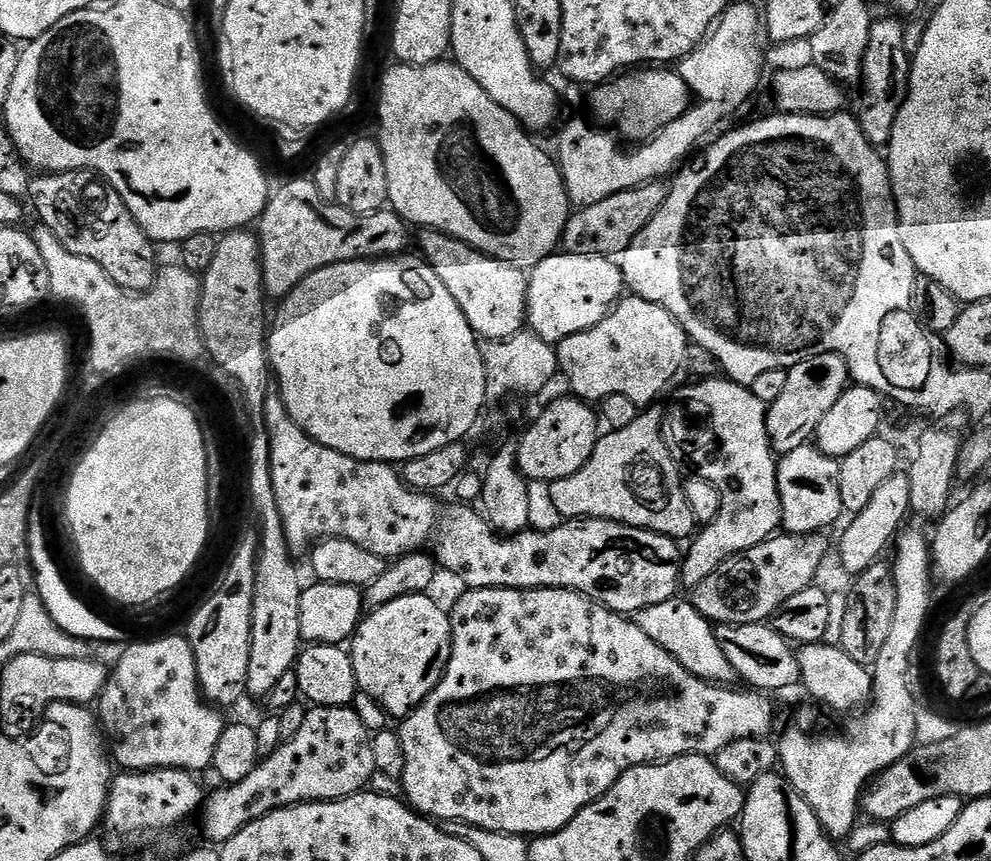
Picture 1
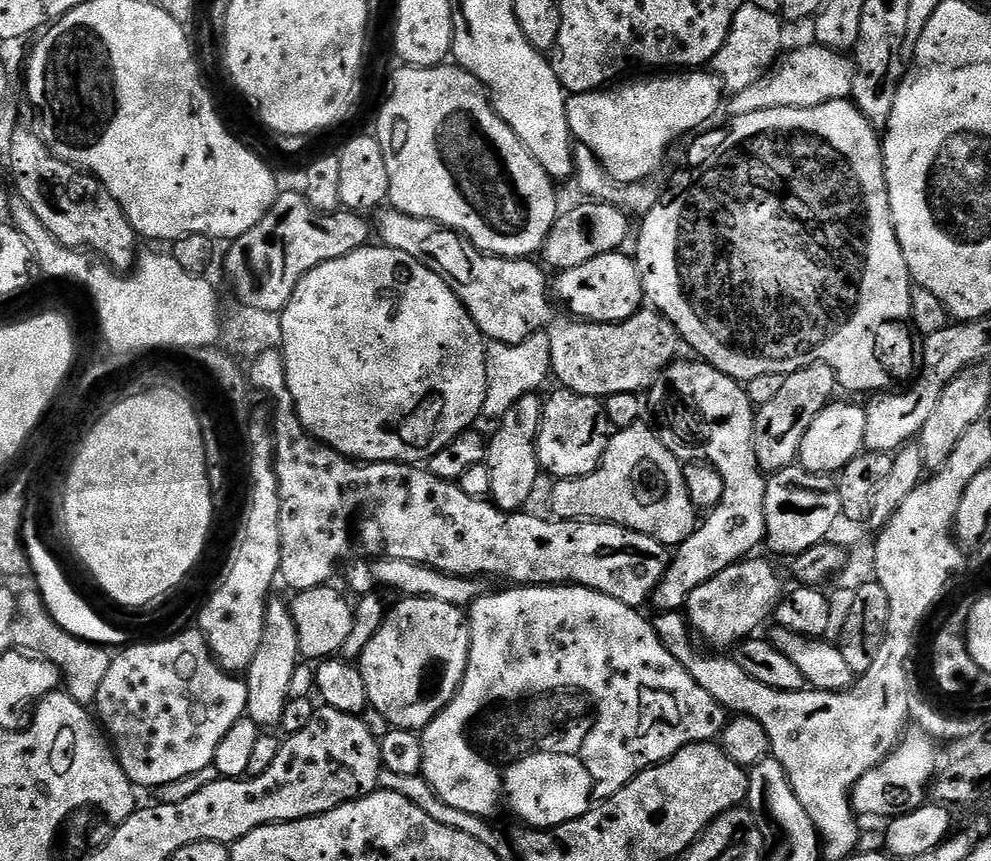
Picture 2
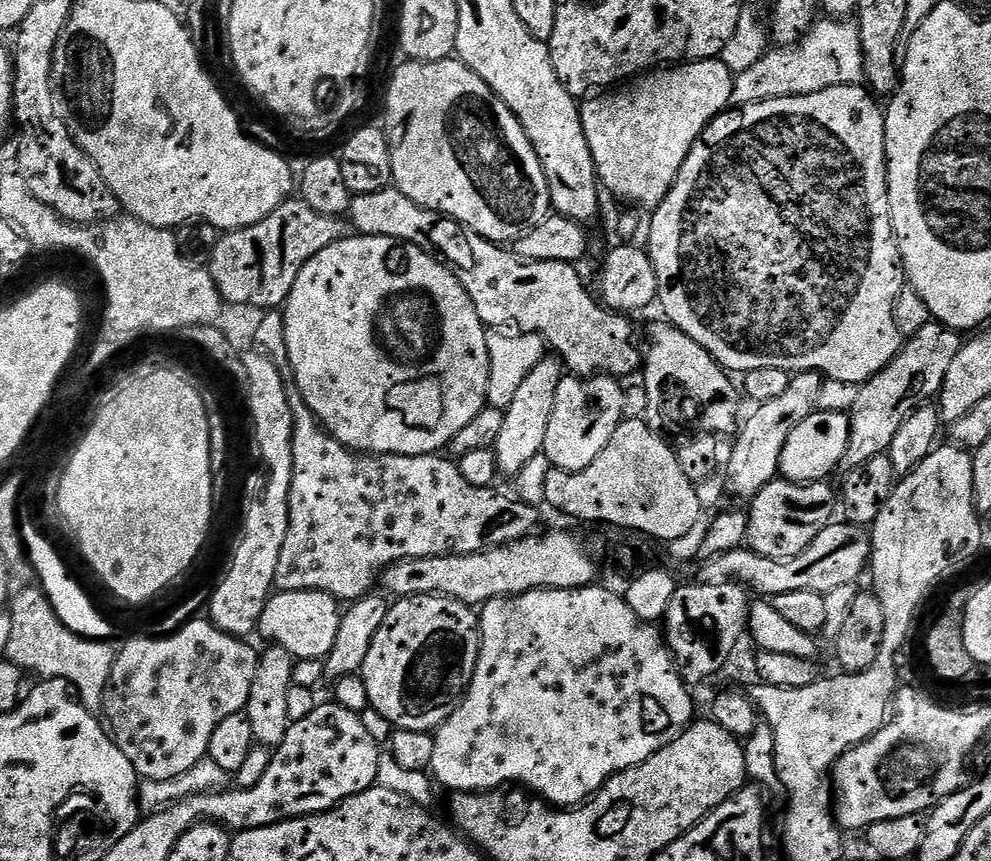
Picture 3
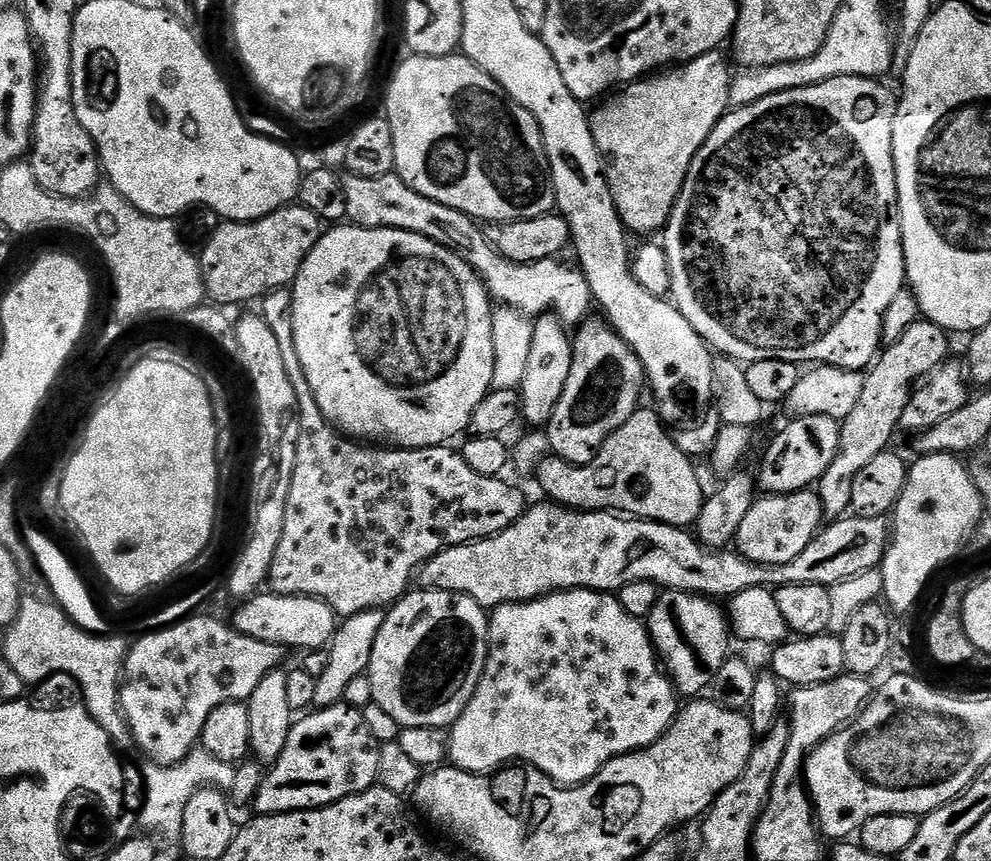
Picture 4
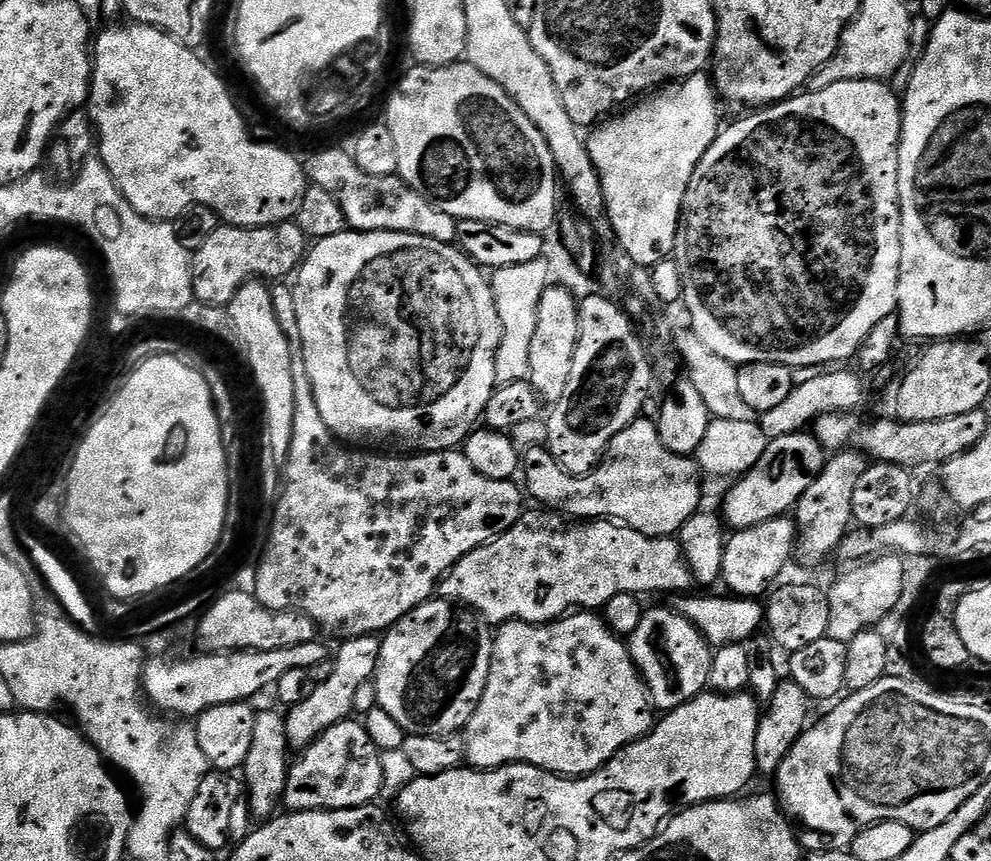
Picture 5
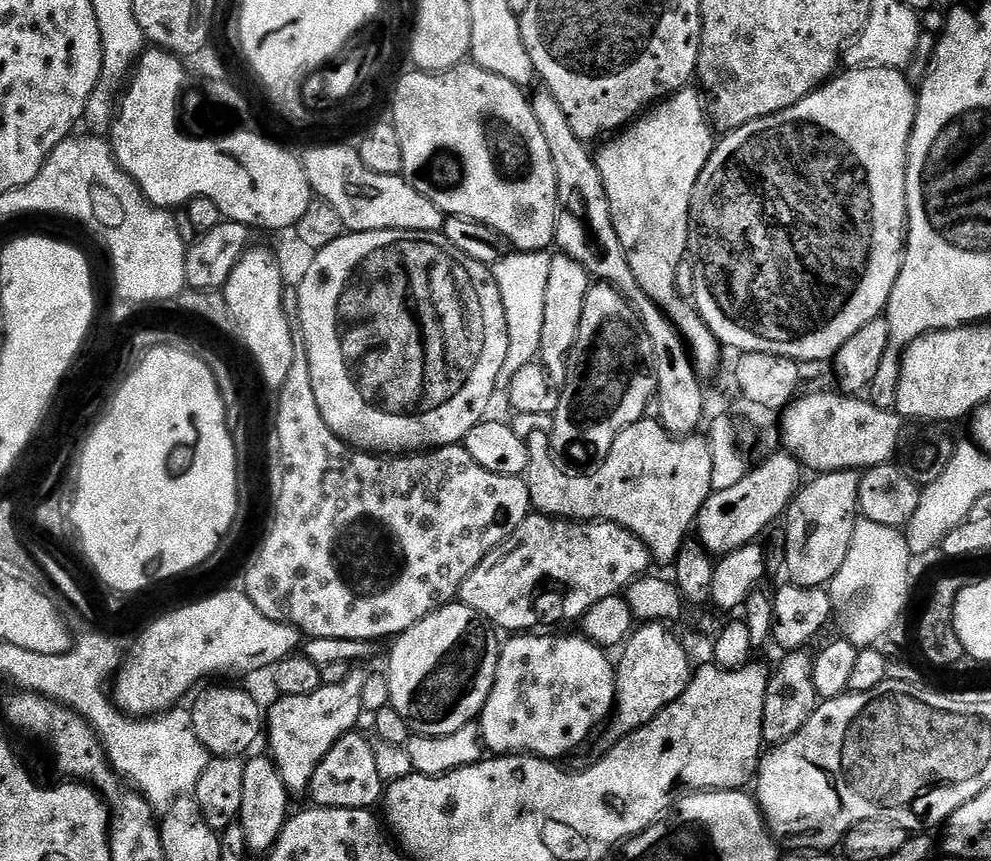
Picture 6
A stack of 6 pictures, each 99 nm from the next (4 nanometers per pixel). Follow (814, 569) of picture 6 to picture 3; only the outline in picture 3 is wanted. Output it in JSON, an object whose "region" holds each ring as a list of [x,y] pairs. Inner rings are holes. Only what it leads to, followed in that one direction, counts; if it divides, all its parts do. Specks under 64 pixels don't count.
{"region":[[[939,322],[930,323],[901,347],[900,353],[888,364],[887,368],[874,374],[865,384],[859,385],[858,398],[848,418],[850,442],[846,446],[844,455],[843,467],[845,469],[857,468],[870,462],[870,458],[887,453],[890,442],[894,442],[894,434],[898,434],[898,426],[902,426],[902,422],[906,418],[910,418],[910,414],[915,412],[918,406],[927,405],[931,401],[928,400],[931,396],[932,399],[939,397],[940,387],[946,378],[946,370],[950,370],[950,362],[954,362],[961,346],[961,333],[946,328]]]}

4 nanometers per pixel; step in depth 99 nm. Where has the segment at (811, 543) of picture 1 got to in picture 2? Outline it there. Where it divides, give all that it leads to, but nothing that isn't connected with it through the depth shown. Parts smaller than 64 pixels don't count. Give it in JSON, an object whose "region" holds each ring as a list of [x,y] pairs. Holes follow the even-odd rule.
{"region":[[[745,558],[739,564],[732,564],[722,574],[710,578],[710,582],[702,582],[694,594],[690,594],[686,605],[686,615],[691,631],[697,637],[700,636],[708,644],[713,644],[713,649],[728,650],[739,645],[740,641],[751,637],[752,632],[764,619],[773,615],[774,609],[782,599],[780,592],[780,576],[776,573],[776,568],[768,560],[756,560],[757,558]]]}

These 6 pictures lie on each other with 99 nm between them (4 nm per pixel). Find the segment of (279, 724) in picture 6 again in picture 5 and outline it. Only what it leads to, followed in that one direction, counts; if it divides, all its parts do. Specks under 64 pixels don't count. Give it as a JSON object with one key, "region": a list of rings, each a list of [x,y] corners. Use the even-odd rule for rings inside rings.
{"region":[[[348,638],[343,641],[340,653],[336,656],[336,665],[332,668],[328,680],[321,679],[317,683],[314,694],[306,698],[306,702],[291,705],[287,709],[284,721],[286,722],[286,738],[293,749],[303,750],[314,743],[321,734],[330,730],[330,726],[340,724],[353,715],[354,693],[360,684],[369,683],[376,675],[375,651],[364,653],[359,639]]]}

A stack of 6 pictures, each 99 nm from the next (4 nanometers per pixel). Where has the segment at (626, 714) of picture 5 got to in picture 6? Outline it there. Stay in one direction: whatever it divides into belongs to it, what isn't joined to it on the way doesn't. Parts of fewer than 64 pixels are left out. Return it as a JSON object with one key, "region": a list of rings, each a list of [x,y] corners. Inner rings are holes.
{"region":[[[512,634],[507,637],[508,641],[500,644],[500,657],[494,674],[494,686],[490,690],[490,698],[486,698],[486,706],[478,717],[480,736],[484,740],[485,749],[492,754],[527,754],[540,756],[544,760],[560,762],[563,761],[563,756],[568,756],[575,748],[582,747],[591,738],[592,731],[611,717],[616,707],[616,670],[613,657],[608,657],[611,655],[605,649],[600,648],[583,634],[577,634],[577,636],[536,635],[540,634]]]}

